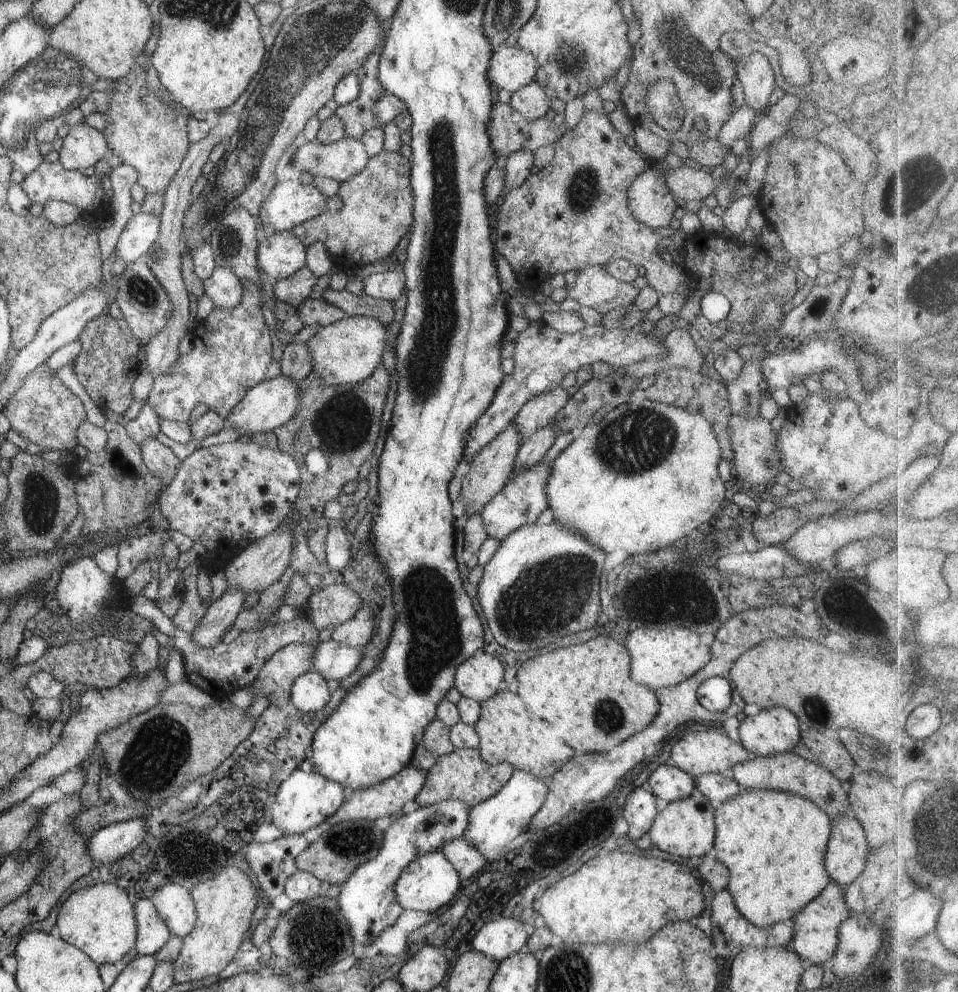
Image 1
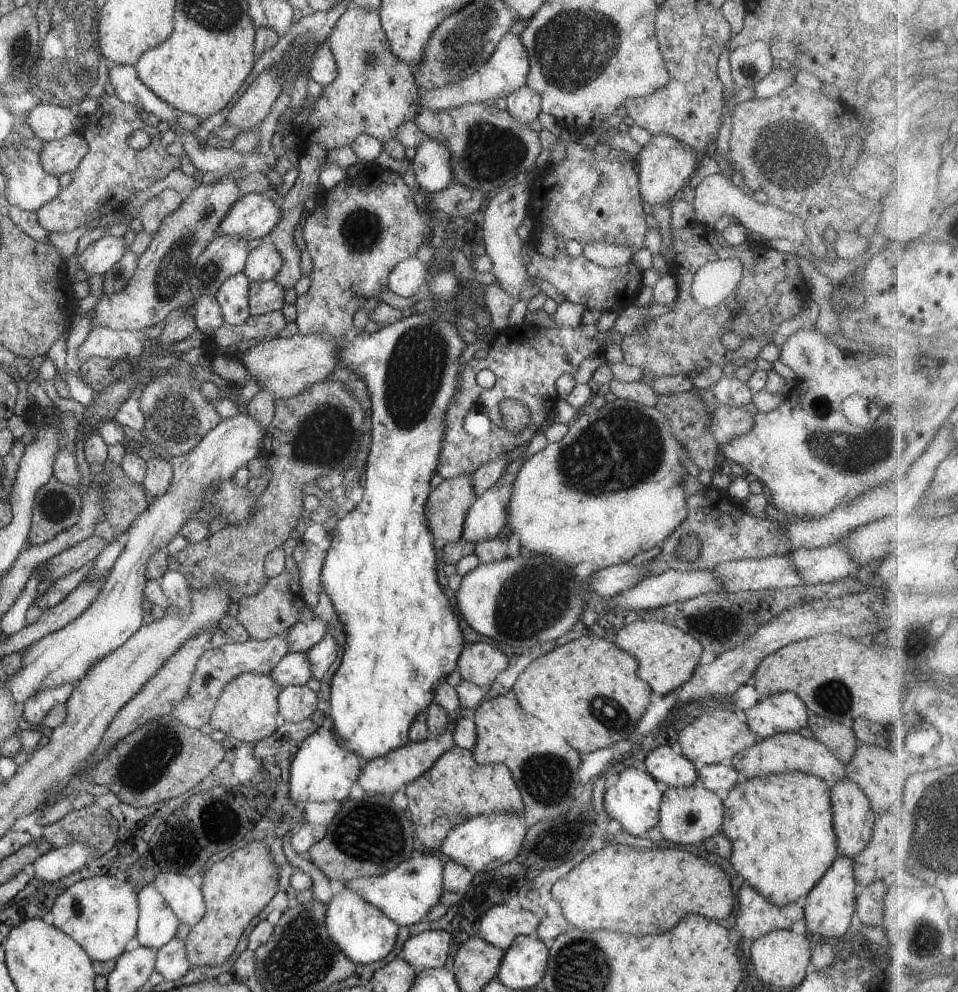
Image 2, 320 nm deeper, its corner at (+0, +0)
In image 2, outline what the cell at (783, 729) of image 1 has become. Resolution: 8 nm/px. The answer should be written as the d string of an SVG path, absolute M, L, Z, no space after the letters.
M790 691L763 697L745 714L746 724L761 740L778 733L798 733L807 726L810 715L802 699Z

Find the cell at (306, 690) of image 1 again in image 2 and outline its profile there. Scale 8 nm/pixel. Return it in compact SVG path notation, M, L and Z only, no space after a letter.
M288 685L282 688L277 699L280 720L291 723L306 720L317 709L319 701L317 693L307 685Z

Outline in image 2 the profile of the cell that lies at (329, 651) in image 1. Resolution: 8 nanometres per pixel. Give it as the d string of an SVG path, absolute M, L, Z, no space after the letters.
M288 653L270 671L270 678L281 686L302 686L312 678L311 665L305 653Z

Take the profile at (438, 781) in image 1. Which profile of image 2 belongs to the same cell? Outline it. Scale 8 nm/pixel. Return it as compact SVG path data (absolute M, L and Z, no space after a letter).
M452 747L447 750L434 764L421 774L417 779L406 785L404 792L409 800L406 810L412 821L415 836L422 842L422 850L430 853L439 853L439 848L447 834L460 823L480 815L490 813L516 813L523 815L525 804L510 769L502 763L488 763L480 765L475 761L473 754L469 750L459 747Z

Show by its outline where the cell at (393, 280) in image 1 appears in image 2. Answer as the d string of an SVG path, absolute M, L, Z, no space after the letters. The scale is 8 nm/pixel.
M416 256L399 262L389 274L387 286L404 298L410 298L429 282L429 266Z

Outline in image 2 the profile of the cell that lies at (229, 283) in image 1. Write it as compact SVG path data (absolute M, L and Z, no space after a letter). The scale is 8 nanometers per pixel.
M243 273L229 276L215 294L222 309L223 319L229 325L241 325L249 316L249 286L251 281Z

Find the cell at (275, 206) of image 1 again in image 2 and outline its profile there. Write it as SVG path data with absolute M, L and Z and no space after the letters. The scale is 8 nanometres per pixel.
M249 193L237 200L218 225L217 235L254 240L268 236L280 220L279 202L268 200L260 193Z

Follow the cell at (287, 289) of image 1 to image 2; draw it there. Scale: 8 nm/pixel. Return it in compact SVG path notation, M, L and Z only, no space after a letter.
M274 280L256 282L249 286L249 314L260 316L280 311L284 302L284 289Z

